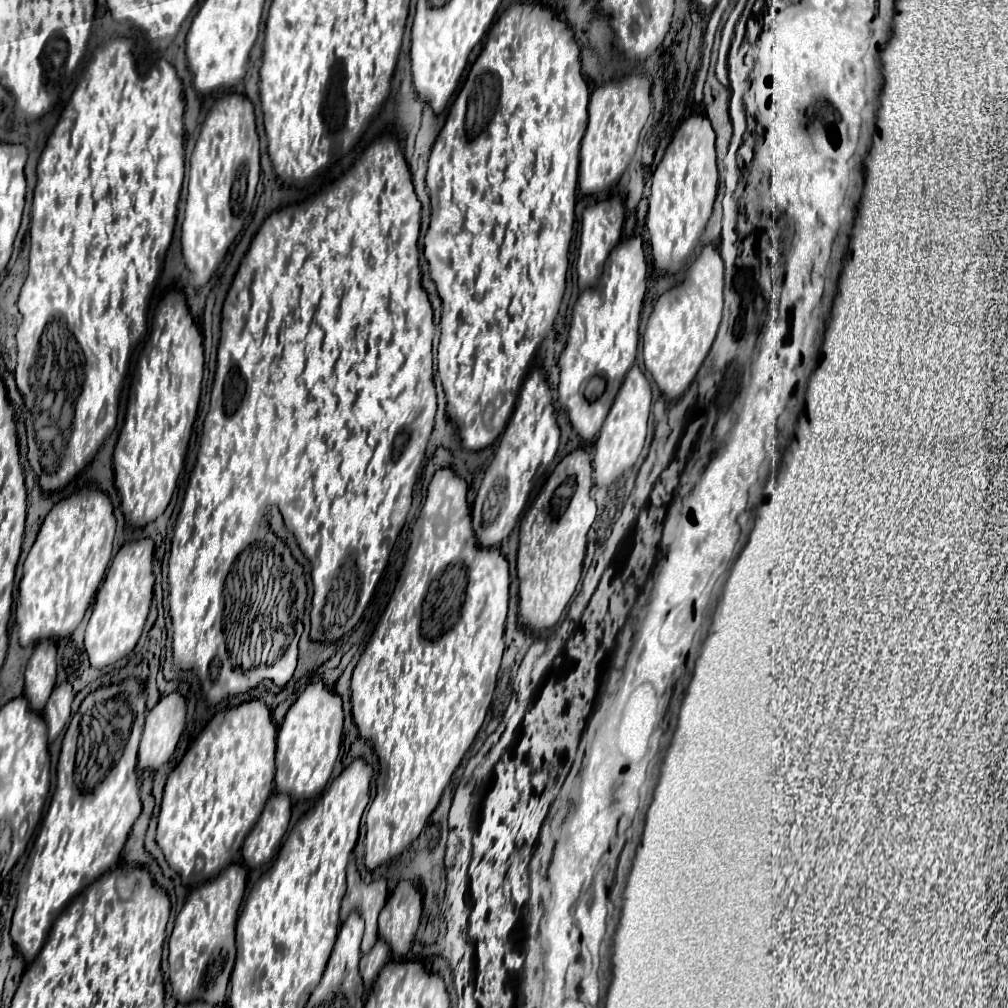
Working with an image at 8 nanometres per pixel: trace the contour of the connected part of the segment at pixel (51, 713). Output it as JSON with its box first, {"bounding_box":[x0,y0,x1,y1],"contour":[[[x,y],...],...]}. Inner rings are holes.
{"bounding_box":[44,684,74,742],"contour":[[[62,684],[54,688],[54,694],[50,696],[50,702],[46,704],[46,710],[44,710],[50,742],[54,742],[58,734],[64,732],[70,718],[70,710],[72,710],[72,700],[74,700],[74,690],[70,684]]]}

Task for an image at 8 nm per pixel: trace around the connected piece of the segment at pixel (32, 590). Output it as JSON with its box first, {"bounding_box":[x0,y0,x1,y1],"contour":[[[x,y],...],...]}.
{"bounding_box":[16,488,114,646],"contour":[[[84,488],[50,510],[24,562],[16,604],[20,646],[34,646],[48,638],[66,638],[78,628],[104,580],[112,556],[114,528],[110,498],[96,488]]]}

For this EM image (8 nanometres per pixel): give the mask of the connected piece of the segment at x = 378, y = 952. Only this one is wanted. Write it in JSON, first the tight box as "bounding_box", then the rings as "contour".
{"bounding_box":[360,940,390,990],"contour":[[[382,940],[376,942],[376,946],[374,946],[374,950],[370,954],[362,956],[360,970],[362,970],[362,978],[364,978],[366,990],[372,988],[378,972],[384,968],[384,964],[388,962],[388,958],[390,958],[390,950],[388,950],[388,946]]]}

